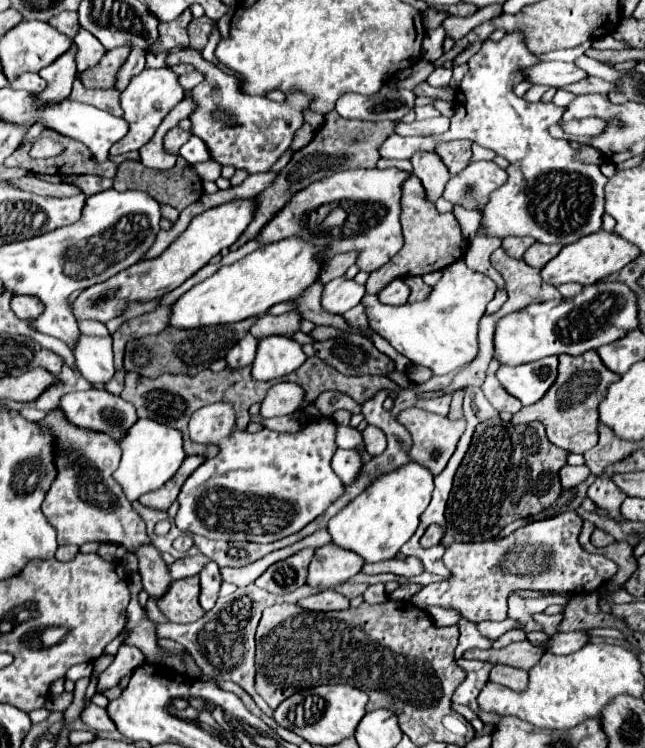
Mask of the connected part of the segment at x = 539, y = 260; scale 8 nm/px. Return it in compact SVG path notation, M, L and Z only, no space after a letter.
M534 242L526 252L524 252L524 262L528 264L528 266L532 266L532 268L542 268L546 262L550 262L558 252L560 252L560 244L552 244L552 246L548 246L548 244L542 244L542 242Z

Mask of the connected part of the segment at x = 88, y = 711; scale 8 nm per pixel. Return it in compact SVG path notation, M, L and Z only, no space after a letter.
M88 704L82 712L82 722L86 726L90 726L92 730L98 730L98 732L112 732L116 726L110 722L110 718L106 716L106 710L96 706L96 704Z

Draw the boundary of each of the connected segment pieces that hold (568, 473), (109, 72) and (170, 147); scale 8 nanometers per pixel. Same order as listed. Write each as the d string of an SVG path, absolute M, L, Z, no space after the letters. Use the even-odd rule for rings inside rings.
M566 464L560 470L560 482L562 482L564 490L570 490L570 488L578 486L580 482L588 480L590 476L592 476L592 472L590 472L588 466L570 466L570 464Z
M114 48L104 54L104 60L96 64L96 68L88 68L88 72L82 72L82 84L86 88L112 88L116 82L116 72L128 58L128 48Z
M176 126L164 136L164 148L166 148L167 152L172 152L172 154L180 154L178 150L180 150L180 146L189 140L191 133L189 131L185 131L179 126Z

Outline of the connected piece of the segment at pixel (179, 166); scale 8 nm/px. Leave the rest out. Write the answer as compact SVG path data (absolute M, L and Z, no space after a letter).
M178 156L176 166L170 168L170 170L148 170L142 162L124 160L118 166L118 172L114 176L114 190L142 190L148 196L152 196L154 200L164 202L164 204L170 204L176 210L184 210L188 204L200 200L200 196L204 194L200 176L196 174L196 170L194 170L192 164L184 162L182 156Z

